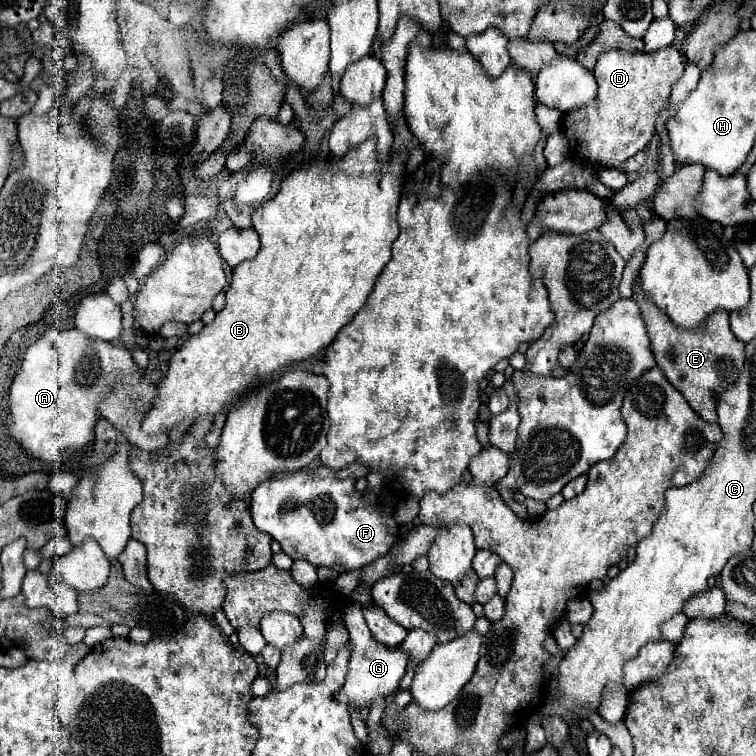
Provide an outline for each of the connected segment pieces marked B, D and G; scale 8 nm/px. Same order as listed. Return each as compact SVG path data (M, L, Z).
M369 138L341 160L323 160L309 168L299 168L281 182L275 198L253 212L253 228L261 238L261 248L253 260L235 266L231 286L225 292L225 308L199 334L189 336L171 356L169 370L157 384L157 398L141 422L145 434L171 432L187 420L193 422L227 412L241 394L247 394L269 374L291 362L307 360L333 342L337 332L365 304L377 274L381 274L391 258L391 244L399 234L395 216L403 166L405 156L381 164L375 152L375 138Z
M675 46L661 48L657 52L621 52L621 50L609 50L597 58L597 64L593 68L595 80L599 84L597 98L581 106L577 110L571 110L563 116L563 132L570 144L572 156L579 156L579 161L597 164L597 166L621 166L627 158L635 156L639 150L647 146L651 136L655 134L655 122L661 114L661 110L667 108L667 100L671 94L671 86L681 78L683 74L683 58Z
M357 604L349 606L345 610L343 622L349 630L349 636L353 642L353 652L351 652L351 662L349 662L349 672L345 676L345 684L337 696L341 702L349 704L351 708L369 708L375 700L381 700L387 694L397 690L397 686L405 674L407 660L405 660L405 654L401 648L389 648L371 638L371 632L365 628L365 618L363 618L361 606L357 606Z

